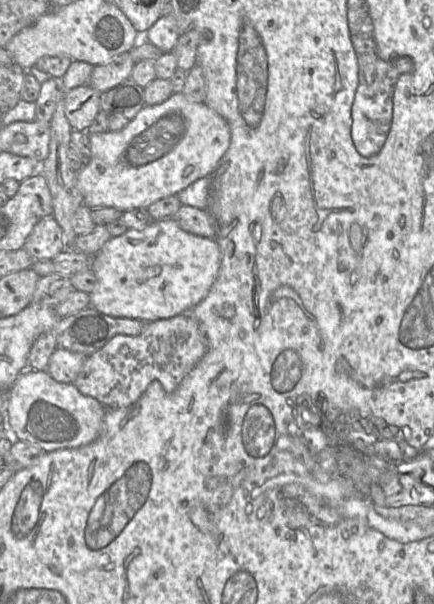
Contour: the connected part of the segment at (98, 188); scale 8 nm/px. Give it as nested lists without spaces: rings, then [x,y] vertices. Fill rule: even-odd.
[[[182,92],[173,93],[166,101],[144,106],[120,131],[88,134],[91,160],[77,173],[83,204],[91,209],[114,207],[123,212],[147,208],[152,203],[176,195],[190,184],[210,176],[229,148],[231,133],[226,120],[204,102],[189,101]]]

